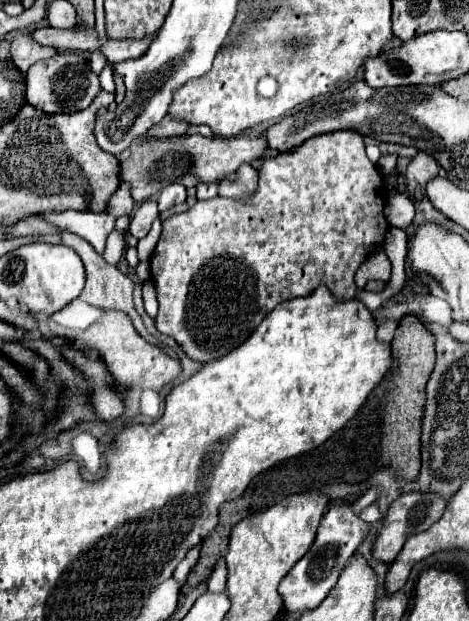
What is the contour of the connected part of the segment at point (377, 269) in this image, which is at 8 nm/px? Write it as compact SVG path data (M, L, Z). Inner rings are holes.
M380 249L369 255L367 261L357 269L355 283L361 289L361 287L365 287L365 283L369 279L389 281L389 275L391 275L391 261L389 261L385 251Z

